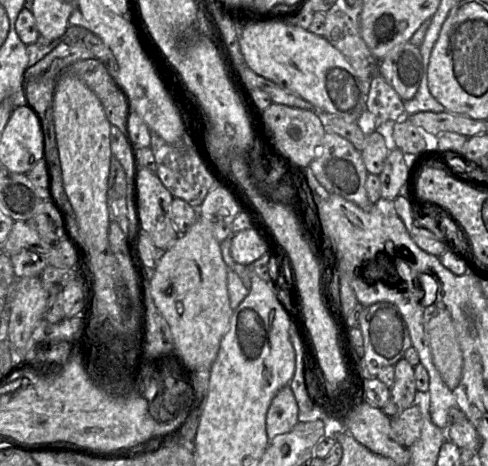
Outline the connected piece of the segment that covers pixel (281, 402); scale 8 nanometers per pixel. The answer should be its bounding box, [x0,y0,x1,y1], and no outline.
[266,385,299,441]

